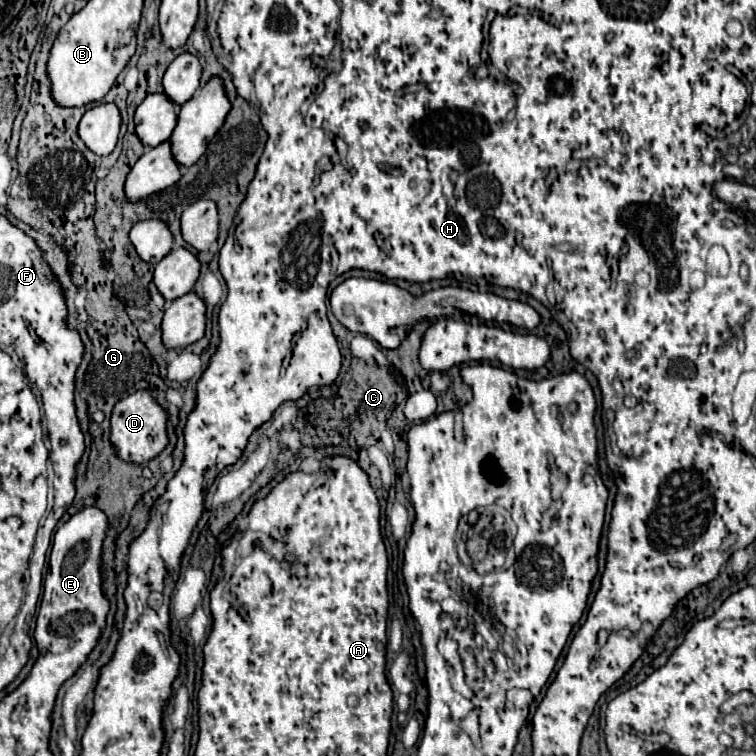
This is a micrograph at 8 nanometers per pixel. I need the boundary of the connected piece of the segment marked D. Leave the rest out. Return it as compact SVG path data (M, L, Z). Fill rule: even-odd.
M139 390L135 394L125 396L125 400L119 400L113 406L109 440L117 448L117 456L121 456L121 460L131 464L145 464L167 446L165 428L167 428L165 410L155 402L155 396L151 394L151 390Z

